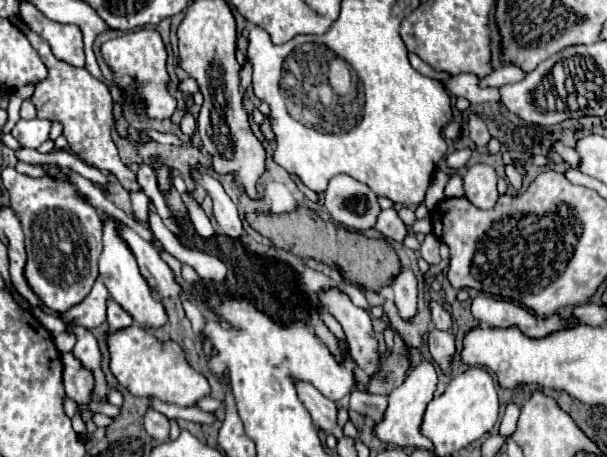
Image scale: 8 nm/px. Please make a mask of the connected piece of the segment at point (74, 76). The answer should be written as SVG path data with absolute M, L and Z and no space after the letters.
M28 32L26 36L48 68L48 78L36 84L36 90L30 98L32 104L36 106L36 116L62 122L64 136L70 144L70 150L80 160L84 160L90 166L96 166L98 170L108 170L108 172L116 174L126 190L140 190L134 172L120 162L118 150L112 142L112 126L114 126L112 96L110 96L110 90L106 88L106 84L96 80L86 68L74 68L68 62L58 60L52 54L50 44L42 36L38 36L36 32Z

